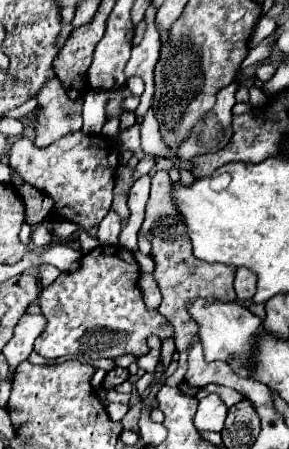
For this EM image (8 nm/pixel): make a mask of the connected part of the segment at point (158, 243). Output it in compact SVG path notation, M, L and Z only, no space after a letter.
M158 169L152 177L152 191L146 205L146 219L138 231L138 235L144 235L152 243L152 259L154 259L154 279L158 281L158 287L162 291L162 305L158 311L174 325L174 343L180 353L178 369L166 379L168 385L178 387L184 381L186 373L186 357L188 347L192 339L198 333L196 321L192 321L192 315L188 313L188 307L194 299L214 299L214 301L234 301L236 293L232 287L234 281L234 267L220 265L220 263L206 263L194 257L192 253L192 241L188 237L184 219L180 215L180 209L174 203L172 197L172 181L168 177L166 169Z

